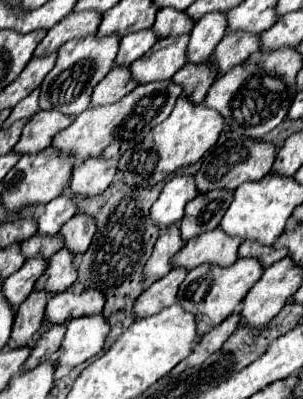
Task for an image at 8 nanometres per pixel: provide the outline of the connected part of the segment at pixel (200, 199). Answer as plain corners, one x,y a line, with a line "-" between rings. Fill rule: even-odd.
215,190
207,194
199,194
185,206
185,216
179,224
183,242
191,240
193,236
199,236
201,232
215,230
219,226
219,220
223,218
223,212
231,204
233,192
227,190

